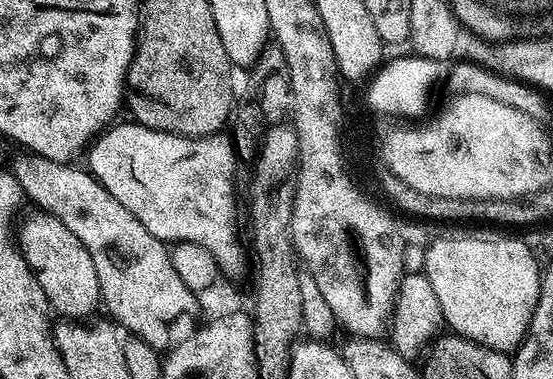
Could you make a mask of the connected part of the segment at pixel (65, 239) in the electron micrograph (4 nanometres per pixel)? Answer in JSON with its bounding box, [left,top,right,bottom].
[17,213,101,321]

